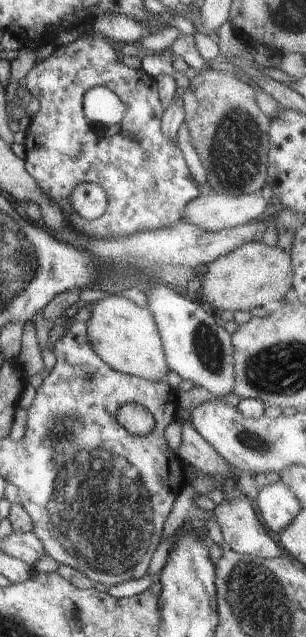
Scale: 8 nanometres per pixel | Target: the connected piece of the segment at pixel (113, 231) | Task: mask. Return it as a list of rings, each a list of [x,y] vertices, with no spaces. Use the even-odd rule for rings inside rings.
[[[95,34],[86,35],[84,38],[80,36],[71,36],[61,40],[55,45],[55,50],[52,54],[44,58],[41,62],[37,62],[33,65],[23,79],[26,81],[26,88],[28,89],[28,92],[39,102],[39,109],[35,114],[30,116],[28,127],[25,130],[25,139],[22,144],[25,148],[25,155],[22,158],[25,162],[24,168],[26,169],[26,172],[28,172],[28,174],[36,181],[40,190],[44,192],[45,195],[48,195],[61,208],[61,211],[67,218],[65,223],[72,225],[72,228],[80,231],[83,235],[91,237],[117,237],[128,236],[129,234],[134,234],[135,232],[164,228],[164,226],[173,225],[178,221],[182,222],[181,210],[189,200],[198,196],[198,188],[196,188],[196,185],[201,182],[201,179],[198,177],[196,168],[190,158],[182,155],[180,149],[178,149],[176,144],[174,144],[174,141],[170,141],[166,137],[162,136],[159,128],[163,108],[161,107],[161,102],[159,101],[157,95],[157,86],[154,77],[146,74],[141,68],[128,68],[124,63],[120,62],[118,53],[116,53],[110,45],[104,42],[101,36],[97,36]],[[95,86],[103,86],[104,88],[115,92],[118,95],[118,98],[122,101],[122,104],[125,106],[122,120],[119,122],[120,132],[114,134],[114,136],[96,138],[96,134],[94,134],[92,128],[90,128],[90,122],[84,116],[84,113],[82,113],[82,94],[84,94],[84,92],[86,92],[89,88]],[[83,182],[97,184],[107,196],[107,205],[104,212],[98,218],[92,219],[91,221],[87,221],[80,216],[74,216],[74,210],[68,200],[69,194],[72,192],[72,189],[76,186],[76,184]]]

